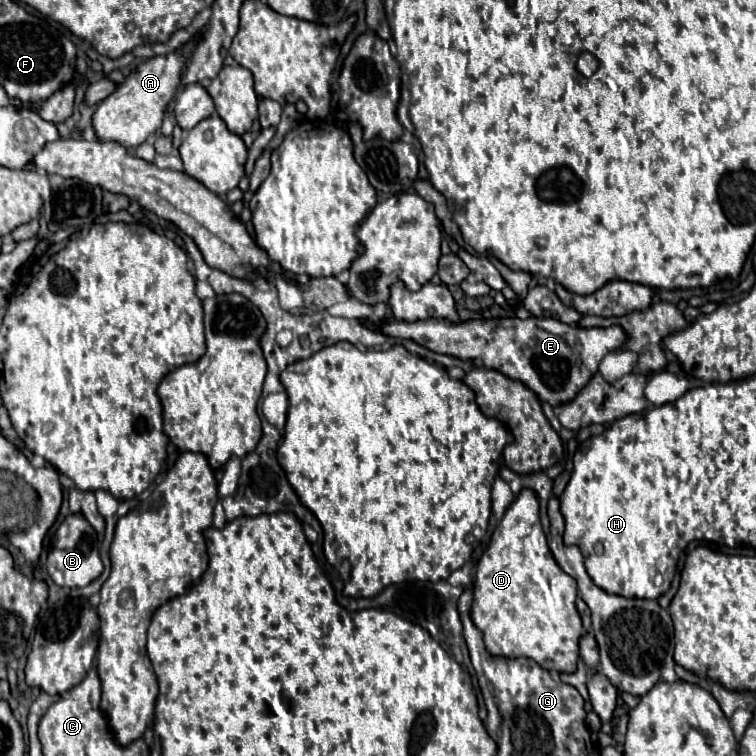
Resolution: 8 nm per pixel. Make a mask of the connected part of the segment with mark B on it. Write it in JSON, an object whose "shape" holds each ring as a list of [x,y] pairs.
{"shape":[[[68,514],[54,534],[54,548],[48,554],[48,574],[58,586],[88,586],[102,574],[102,560],[98,554],[96,530],[80,514]]]}

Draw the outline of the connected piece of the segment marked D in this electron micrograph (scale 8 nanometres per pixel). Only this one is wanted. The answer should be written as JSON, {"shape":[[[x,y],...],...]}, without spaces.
{"shape":[[[532,490],[516,496],[478,560],[470,616],[492,656],[526,656],[546,670],[576,672],[578,638],[584,634],[576,610],[576,580],[562,572],[548,548]]]}

